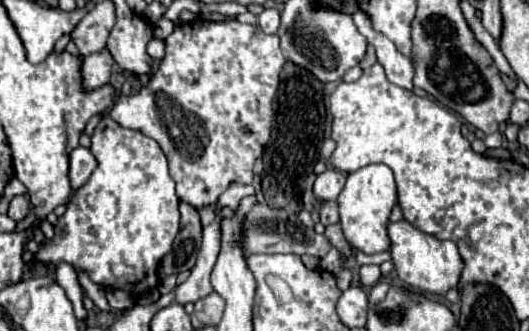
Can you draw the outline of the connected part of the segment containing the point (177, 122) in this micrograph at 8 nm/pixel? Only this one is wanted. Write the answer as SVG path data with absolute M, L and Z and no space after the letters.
M205 20L185 22L185 24L177 26L173 30L173 34L169 34L165 38L165 58L159 62L159 66L153 72L151 80L145 86L141 86L141 90L137 94L121 96L113 104L113 108L109 110L109 116L117 124L121 124L123 128L139 130L145 136L153 138L161 146L161 150L163 150L163 154L167 156L167 162L169 162L171 178L177 184L179 200L185 200L185 202L189 202L191 206L195 206L199 210L201 206L215 202L215 198L219 198L233 182L251 184L251 180L253 180L253 162L263 154L263 148L269 142L269 134L271 134L271 126L273 126L273 98L275 98L277 88L279 88L279 74L283 70L283 64L285 64L285 56L283 56L283 52L279 48L279 38L265 34L263 30L259 30L259 26L241 24L241 22L205 22Z

